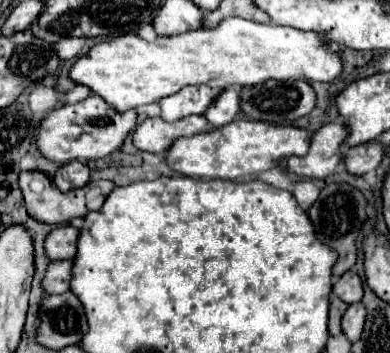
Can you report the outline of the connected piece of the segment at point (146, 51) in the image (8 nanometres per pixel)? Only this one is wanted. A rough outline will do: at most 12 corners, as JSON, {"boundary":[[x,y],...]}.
{"boundary":[[238,17],[96,43],[70,79],[116,111],[206,83],[332,81],[322,35]]}

